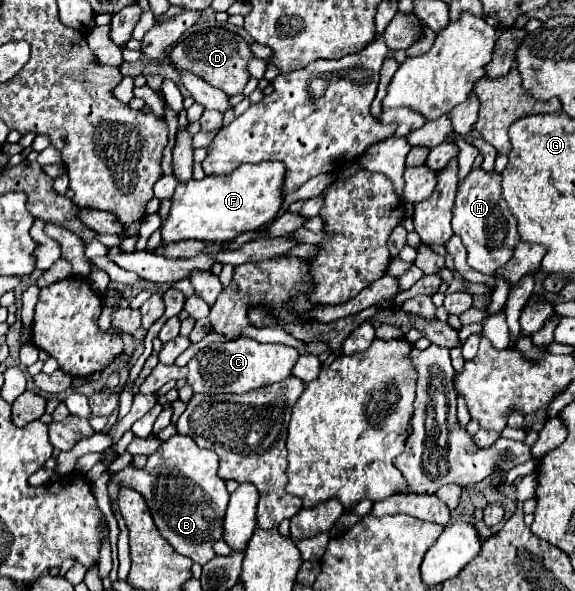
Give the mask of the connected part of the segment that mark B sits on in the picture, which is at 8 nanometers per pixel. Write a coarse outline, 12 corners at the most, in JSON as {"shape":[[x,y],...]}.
{"shape":[[175,434],[111,476],[205,566],[229,504],[219,458]]}

